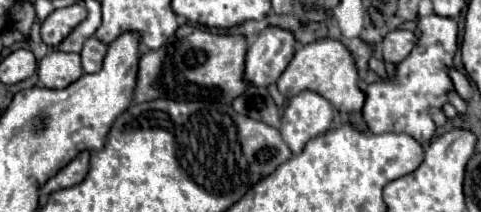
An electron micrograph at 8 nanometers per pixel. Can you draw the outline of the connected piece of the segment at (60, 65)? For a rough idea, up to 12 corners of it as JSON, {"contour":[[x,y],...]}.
{"contour":[[49,52],[39,62],[39,82],[67,88],[81,74],[81,56]]}

